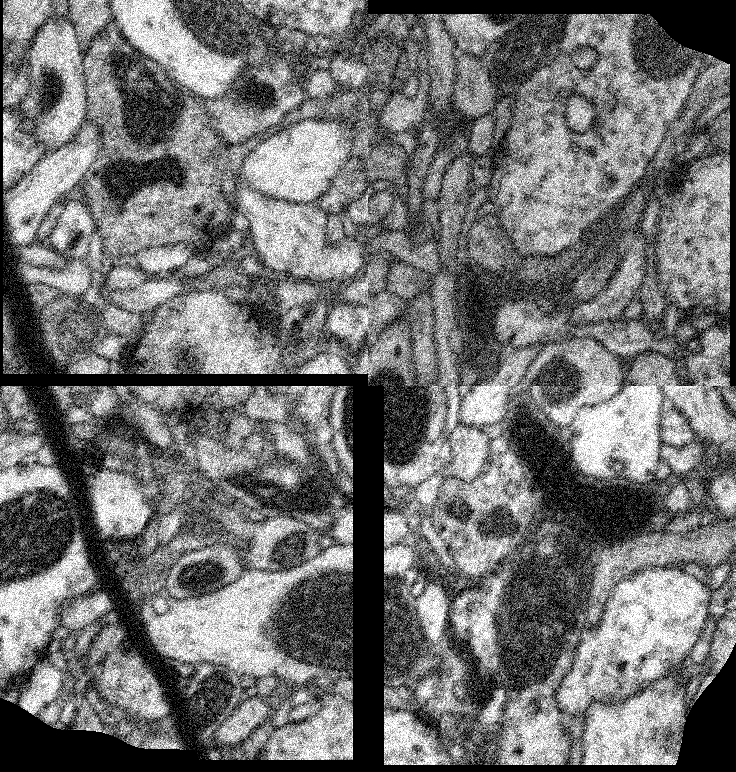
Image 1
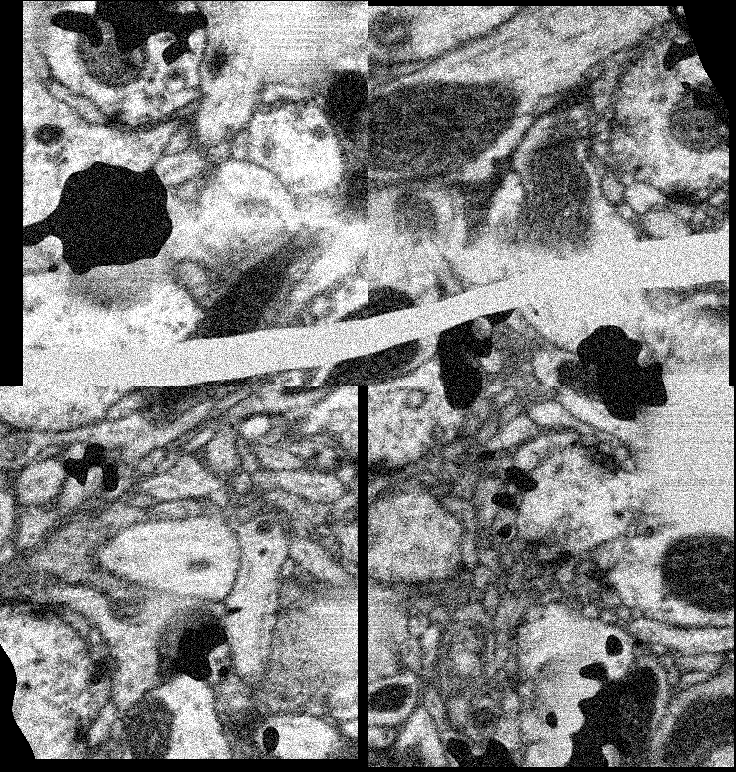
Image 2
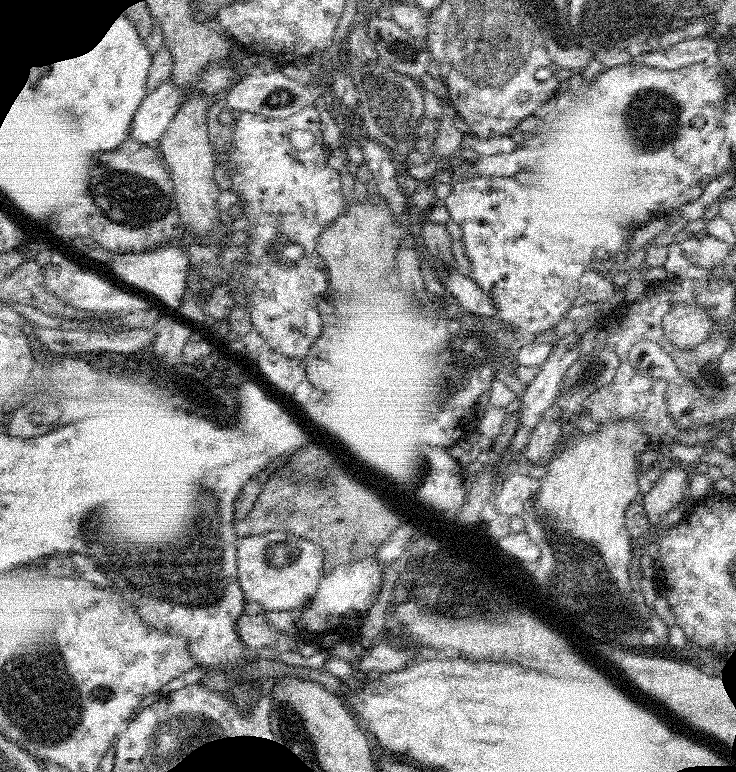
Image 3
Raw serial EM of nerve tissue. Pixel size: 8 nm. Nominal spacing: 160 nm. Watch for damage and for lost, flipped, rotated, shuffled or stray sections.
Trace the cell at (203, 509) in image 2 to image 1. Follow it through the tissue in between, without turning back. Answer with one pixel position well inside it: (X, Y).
(350, 183)

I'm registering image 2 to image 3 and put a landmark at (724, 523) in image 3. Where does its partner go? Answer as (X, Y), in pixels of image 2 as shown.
(697, 168)

